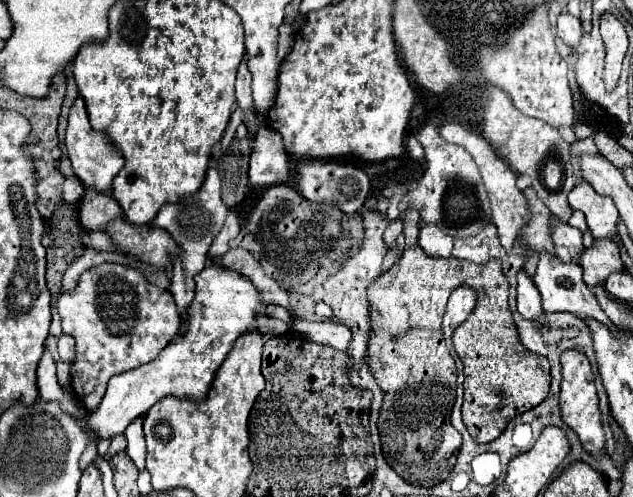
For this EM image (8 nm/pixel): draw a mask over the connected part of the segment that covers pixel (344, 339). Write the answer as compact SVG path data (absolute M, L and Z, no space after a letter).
M295 318L295 332L299 332L307 340L315 340L319 344L337 348L341 352L349 350L351 344L351 330L343 324L323 320L323 322L309 322L303 318Z

